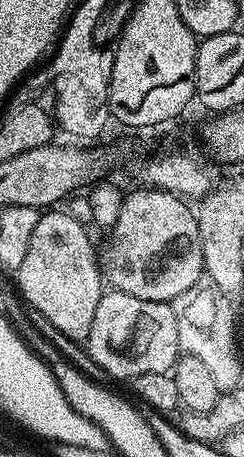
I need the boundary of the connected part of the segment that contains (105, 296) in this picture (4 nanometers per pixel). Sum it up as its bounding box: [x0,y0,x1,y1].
[87,292,182,380]

